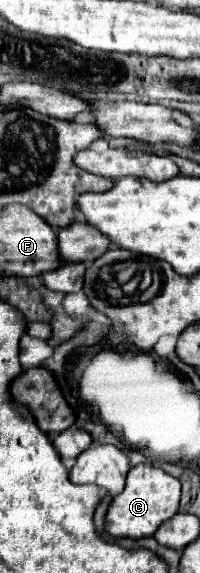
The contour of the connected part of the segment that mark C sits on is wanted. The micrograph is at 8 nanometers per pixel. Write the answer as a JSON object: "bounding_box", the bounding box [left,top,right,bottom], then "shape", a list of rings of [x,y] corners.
{"bounding_box":[106,465,180,537],"shape":[[[136,465],[130,469],[126,487],[120,495],[114,497],[106,513],[106,531],[112,537],[152,537],[156,529],[180,513],[180,481],[158,467]]]}

